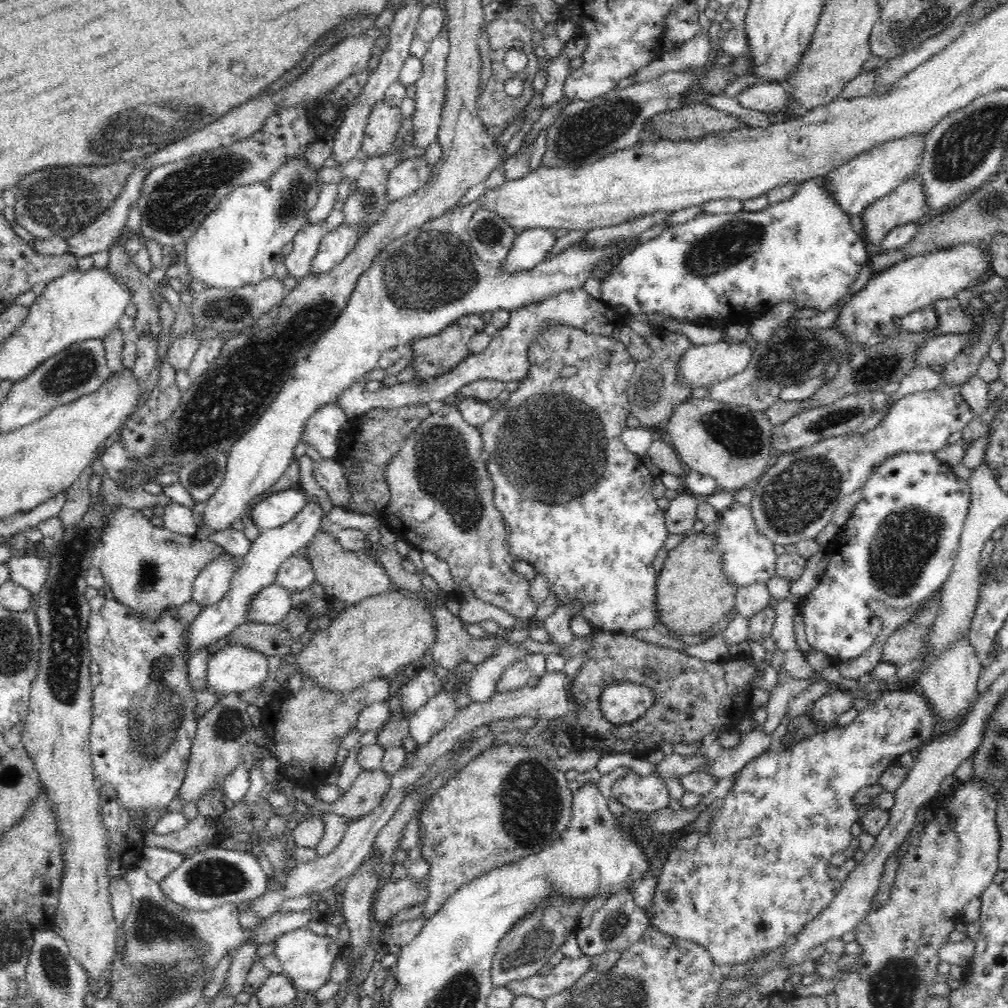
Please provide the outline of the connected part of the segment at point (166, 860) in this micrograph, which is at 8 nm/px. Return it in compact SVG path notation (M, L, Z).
M145 846L141 851L142 858L138 866L144 867L150 878L158 884L164 880L165 876L168 876L168 873L178 868L185 859L183 854L163 848Z

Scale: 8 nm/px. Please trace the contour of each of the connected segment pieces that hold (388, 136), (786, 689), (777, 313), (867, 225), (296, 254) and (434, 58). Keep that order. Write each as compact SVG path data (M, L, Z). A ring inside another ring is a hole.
M383 98L373 104L362 145L368 156L381 157L391 150L403 120L400 107L385 104Z
M785 667L781 668L767 704L767 719L762 725L764 731L771 735L780 726L780 722L789 708L789 703L818 679L819 674L816 671L812 672L810 678L800 680L788 674Z
M782 301L752 319L750 324L748 324L748 344L754 346L754 344L766 342L776 332L778 327L787 325L787 321L796 310L798 310L796 302Z
M919 174L864 209L861 215L864 234L861 238L864 244L880 245L892 228L920 222L925 215L931 217L934 212L936 209L930 209L926 203L926 191Z
M323 221L320 225L309 224L304 227L293 240L293 250L287 255L284 262L288 274L298 280L298 283L310 273L312 259L318 252L320 242L327 232L329 223Z
M446 24L439 32L439 35L432 41L429 51L421 58L423 72L415 84L415 111L412 118L413 128L410 132L414 133L414 144L412 144L414 147L428 147L434 140L437 140L441 124L442 106L444 106L444 98L447 93L446 56L448 56L448 50L450 50L450 39L448 38Z

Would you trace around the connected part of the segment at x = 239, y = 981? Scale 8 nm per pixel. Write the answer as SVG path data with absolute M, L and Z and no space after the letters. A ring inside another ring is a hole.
M254 941L243 943L240 951L234 954L234 958L226 977L225 996L236 998L244 990L248 974L256 962L257 950L260 945Z

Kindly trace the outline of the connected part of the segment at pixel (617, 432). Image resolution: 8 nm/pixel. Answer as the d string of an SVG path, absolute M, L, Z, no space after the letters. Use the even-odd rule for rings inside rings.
M552 325L539 330L539 335L531 344L528 362L529 371L526 378L521 380L518 388L501 405L499 412L478 428L483 439L489 475L495 485L494 505L500 509L500 515L506 519L508 525L506 543L510 545L511 554L519 561L531 564L538 575L544 575L548 579L548 595L556 595L558 606L569 605L580 599L584 603L580 614L597 630L631 634L635 630L655 628L660 624L660 617L656 605L658 574L653 568L653 561L669 532L665 523L665 510L656 504L657 499L653 496L655 488L659 486L656 477L643 466L642 458L629 452L622 441L622 432L627 429L627 418L631 414L627 390L630 378L635 372L636 360L624 344L615 338L588 334L566 325ZM564 366L576 366L577 374L562 379L560 371Z

